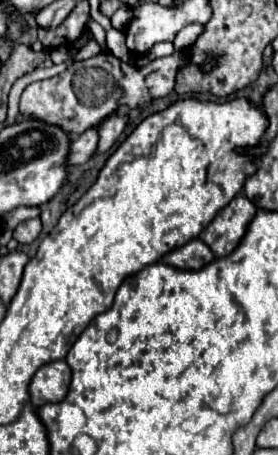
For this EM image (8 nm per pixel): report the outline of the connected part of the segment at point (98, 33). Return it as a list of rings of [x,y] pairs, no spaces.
[[[89,17],[89,21],[87,21],[87,27],[89,27],[89,31],[93,33],[93,39],[97,39],[97,41],[99,41],[101,49],[103,49],[103,51],[107,51],[107,45],[105,45],[105,29],[103,29],[97,21],[93,21],[91,17]]]

